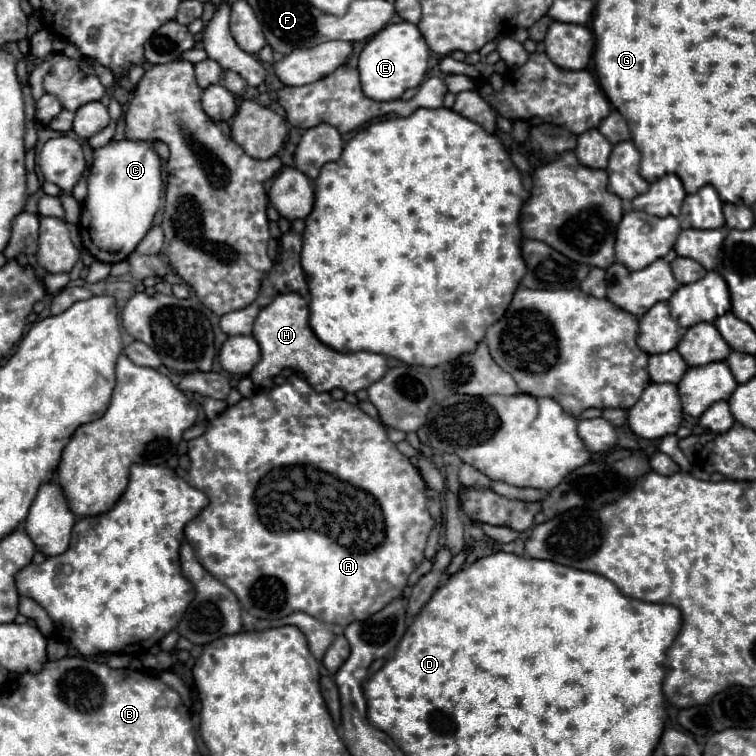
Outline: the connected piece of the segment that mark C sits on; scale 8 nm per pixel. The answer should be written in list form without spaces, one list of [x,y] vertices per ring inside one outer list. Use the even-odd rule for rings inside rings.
[[[108,143],[96,153],[96,161],[90,169],[88,179],[88,195],[82,203],[82,215],[80,215],[80,237],[84,249],[102,263],[118,263],[124,261],[138,243],[146,237],[146,233],[152,227],[154,215],[160,207],[162,197],[162,173],[160,173],[160,157],[150,151],[150,143]]]

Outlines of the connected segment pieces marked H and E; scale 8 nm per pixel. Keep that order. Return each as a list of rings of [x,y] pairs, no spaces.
[[[298,293],[276,295],[274,301],[260,311],[254,321],[254,339],[260,345],[262,359],[252,369],[250,379],[259,389],[270,389],[274,385],[274,377],[282,369],[294,369],[304,373],[304,377],[318,391],[342,389],[346,393],[356,393],[360,389],[368,389],[374,381],[382,379],[386,373],[386,357],[380,353],[358,351],[358,353],[340,353],[318,341],[308,325],[308,301]]]
[[[410,21],[390,23],[374,37],[370,37],[360,53],[358,71],[360,71],[362,91],[366,93],[366,97],[374,101],[398,99],[406,89],[418,87],[422,83],[428,69],[428,59],[430,59],[430,49],[416,23]]]

